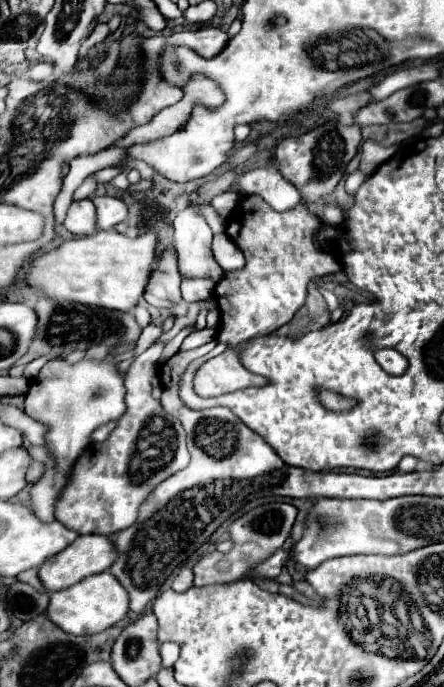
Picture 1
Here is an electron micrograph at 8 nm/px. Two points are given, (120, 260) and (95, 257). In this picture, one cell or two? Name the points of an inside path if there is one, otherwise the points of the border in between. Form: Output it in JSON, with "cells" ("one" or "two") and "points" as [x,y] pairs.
{"cells":"one","points":[[108,255]]}

